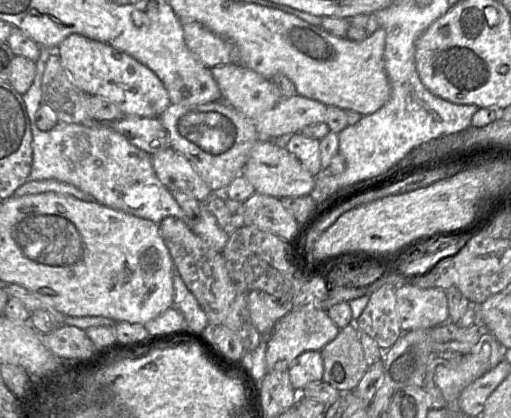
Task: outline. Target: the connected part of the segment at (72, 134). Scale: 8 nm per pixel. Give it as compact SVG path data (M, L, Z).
M41 47L35 62L36 74L29 90L22 95L32 131L33 162L28 181L57 180L71 184L91 195L94 201L159 224L168 216L183 220L190 229L214 251L222 253L229 234L224 232L216 218L200 202L200 213L190 219L172 196L170 190L157 178L152 157L132 145L127 138L113 130L109 124L84 126L59 122L49 131L41 131L35 124L35 114L41 107L41 83L44 69L53 50Z

